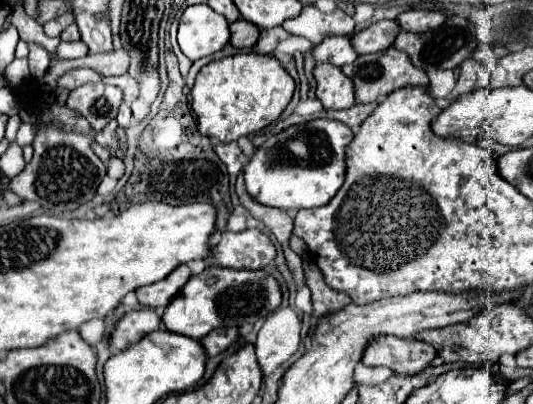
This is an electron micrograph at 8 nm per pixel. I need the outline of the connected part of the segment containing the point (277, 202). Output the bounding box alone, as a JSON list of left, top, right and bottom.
[243,120,353,210]

